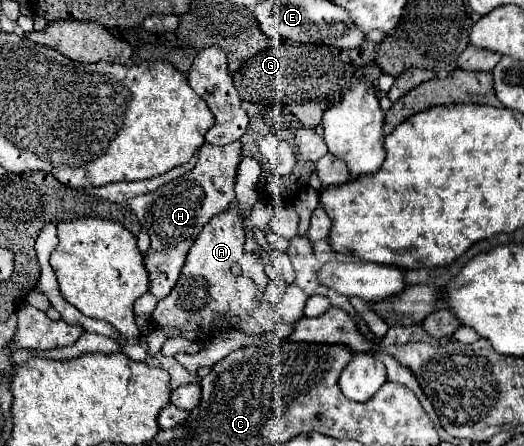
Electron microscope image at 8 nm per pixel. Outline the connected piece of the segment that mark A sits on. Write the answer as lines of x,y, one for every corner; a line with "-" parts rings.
233,206
207,222
191,246
171,294
163,298
151,314
157,326
177,328
181,330
181,338
199,342
207,342
213,334
223,330
223,324
217,324
219,320
225,320
225,328
245,334
261,334
277,328
281,318
275,306
265,300
267,276
261,258
253,252
245,252
241,222

